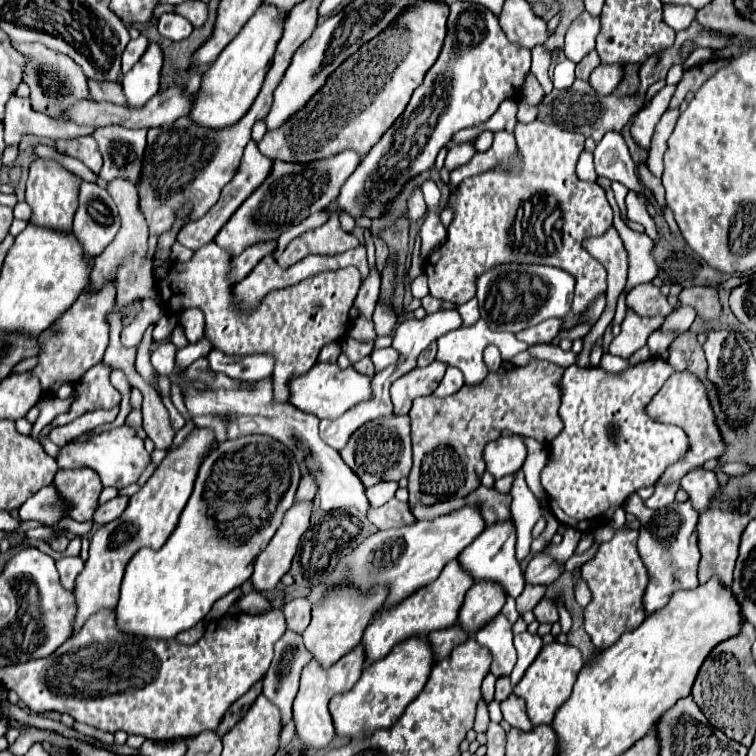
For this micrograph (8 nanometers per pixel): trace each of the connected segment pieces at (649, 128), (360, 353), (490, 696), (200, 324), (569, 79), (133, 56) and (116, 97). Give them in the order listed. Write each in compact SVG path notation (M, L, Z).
M663 87L637 115L635 115L635 121L631 123L629 127L629 133L633 137L633 141L641 147L641 149L649 149L649 143L651 143L651 135L653 135L653 129L655 125L659 123L661 115L667 111L669 107L669 99L673 95L675 87Z
M345 337L341 341L341 349L347 353L347 357L351 359L351 363L367 357L373 351L373 341L357 341L351 337Z
M489 672L482 682L481 694L486 704L489 704L494 700L496 680L496 677L491 672Z
M187 309L187 311L183 311L181 317L179 317L179 323L181 323L189 343L197 343L203 337L205 319L203 319L203 313L199 309Z
M565 59L555 67L553 73L553 87L555 89L569 89L575 81L575 63Z
M139 35L137 39L131 39L129 41L129 45L127 45L125 53L123 53L123 73L127 73L141 59L141 55L147 49L147 45L149 45L149 41L143 35Z
M89 81L89 91L95 101L107 101L115 105L127 107L127 101L123 97L123 89L117 83L99 83L99 81Z

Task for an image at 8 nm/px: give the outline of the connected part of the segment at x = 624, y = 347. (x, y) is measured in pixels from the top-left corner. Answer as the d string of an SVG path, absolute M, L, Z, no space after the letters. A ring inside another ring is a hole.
M627 311L625 321L621 323L621 333L611 341L609 351L617 357L631 357L635 351L645 347L647 337L663 325L665 317L639 317L633 311Z

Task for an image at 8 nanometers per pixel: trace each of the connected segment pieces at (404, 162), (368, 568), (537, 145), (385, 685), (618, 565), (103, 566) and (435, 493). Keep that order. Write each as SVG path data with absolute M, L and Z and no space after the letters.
M453 3L445 45L437 63L425 75L423 85L413 93L407 109L345 181L335 205L327 205L325 211L329 215L345 211L353 219L385 217L387 205L403 191L407 181L433 167L437 153L451 141L453 133L485 123L505 99L519 97L529 65L529 49L511 43L487 7Z
M465 505L463 509L451 511L449 515L435 517L431 521L415 521L413 525L377 531L375 535L367 537L351 555L341 559L341 563L327 577L327 581L311 591L309 601L317 603L329 587L341 581L349 581L359 585L361 589L369 589L371 585L387 585L389 595L383 607L387 609L395 605L395 601L399 603L419 587L435 581L443 571L443 567L451 559L455 559L483 529L485 529L485 521L481 517L479 507Z
M533 121L527 125L517 123L515 143L519 145L519 153L521 153L519 175L505 173L503 169L493 169L483 175L469 177L459 187L453 189L455 195L449 201L449 207L455 209L455 219L447 229L449 231L447 241L425 259L423 271L429 277L429 291L435 299L461 305L475 297L475 279L493 265L513 261L513 263L539 263L539 265L559 267L571 273L577 281L571 313L567 313L567 317L563 317L561 323L561 331L567 331L583 323L585 321L583 313L587 311L587 307L607 291L605 267L597 259L593 259L581 247L581 243L585 237L603 235L613 225L613 209L605 197L605 191L597 183L581 181L575 173L575 165L585 143L583 135L559 129L555 125L547 125L543 121Z
M427 635L409 637L397 643L387 657L367 665L361 679L343 695L335 695L329 703L329 711L335 723L335 731L345 737L363 737L377 729L391 727L405 711L405 707L423 691L431 667L431 649L427 649Z
M617 529L615 537L607 543L601 543L597 555L581 567L583 579L593 593L591 603L583 611L583 627L597 649L613 645L621 633L635 629L645 619L643 593L649 583L649 575L637 553L637 535L639 533L633 529Z
M193 429L183 445L167 451L165 459L159 463L149 481L129 499L127 509L115 521L99 527L99 531L91 539L89 561L85 563L83 573L77 577L77 617L75 617L75 633L83 627L83 623L97 613L99 609L115 609L119 601L119 585L125 573L127 563L141 547L161 549L167 537L173 533L183 507L193 491L193 483L197 477L197 469L201 461L209 455L213 445L217 443L215 433L211 429Z
M531 359L523 367L513 367L505 375L497 371L489 371L489 375L479 385L463 385L455 395L439 399L439 397L419 397L413 401L409 411L411 417L411 439L413 439L413 469L409 473L409 505L423 503L433 505L439 501L451 501L455 497L467 497L481 485L481 475L485 473L483 447L497 439L505 427L511 433L533 437L539 443L549 445L561 427L559 417L559 401L561 401L561 377L563 367Z

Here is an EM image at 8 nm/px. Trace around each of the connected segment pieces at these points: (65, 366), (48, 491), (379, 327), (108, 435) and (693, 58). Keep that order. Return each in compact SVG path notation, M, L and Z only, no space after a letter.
M113 283L105 285L99 293L83 291L79 299L61 315L61 319L55 321L59 331L53 335L49 331L41 333L39 337L43 343L43 351L39 355L41 363L31 373L35 373L41 379L45 393L49 393L51 389L59 389L65 383L69 385L77 383L85 371L103 361L103 353L109 343L109 325L105 317L113 307L113 299L115 299Z
M49 485L43 491L37 491L35 497L23 503L23 507L19 509L19 519L21 521L41 521L45 525L53 525L65 517L63 507L65 505L59 501L55 487Z
M379 305L375 309L375 313L373 313L373 323L375 323L375 331L377 331L379 337L381 335L391 335L391 331L395 329L397 317L395 317L395 313L389 307Z
M121 425L117 429L103 431L99 435L89 435L89 439L85 443L81 443L81 441L67 443L65 447L59 449L55 461L57 461L59 469L79 469L79 467L93 469L105 487L121 489L131 483L137 483L141 471L145 469L145 465L149 461L149 455L145 451L141 439L137 437L137 431L129 425Z
M699 48L695 49L683 65L684 70L688 70L694 66L700 65L708 61L713 55L711 49Z

